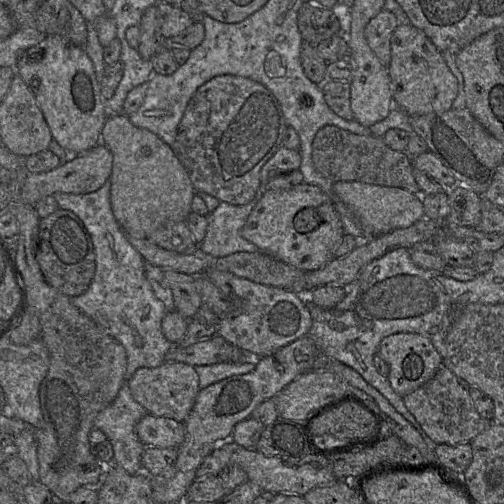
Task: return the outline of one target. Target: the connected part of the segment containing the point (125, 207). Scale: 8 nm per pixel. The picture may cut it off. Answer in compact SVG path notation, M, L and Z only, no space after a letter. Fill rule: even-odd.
M112 114L105 121L100 143L112 154L110 205L127 237L147 238L164 224L187 220L196 191L172 149L157 135L134 126L125 114Z

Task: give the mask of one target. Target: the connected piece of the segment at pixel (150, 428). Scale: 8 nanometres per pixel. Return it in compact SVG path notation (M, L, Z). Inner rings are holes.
M147 413L136 425L145 447L178 448L185 438L184 423Z

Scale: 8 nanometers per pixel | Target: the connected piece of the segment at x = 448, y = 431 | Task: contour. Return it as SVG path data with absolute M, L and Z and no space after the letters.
M441 365L428 382L403 396L403 401L422 430L435 444L470 443L490 425L490 420L478 414L468 391L458 383L457 376L444 365Z

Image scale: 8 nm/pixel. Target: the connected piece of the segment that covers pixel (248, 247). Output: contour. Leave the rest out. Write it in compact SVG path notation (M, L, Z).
M260 184L254 198L245 205L238 206L225 202L220 202L218 207L213 212L207 215L207 231L203 241L199 244L199 249L203 253L213 257L225 257L237 252L252 253L258 251L258 248L254 244L245 240L240 235L240 230L246 222L246 219L251 213L252 209L262 198L266 190L267 186L264 184Z

